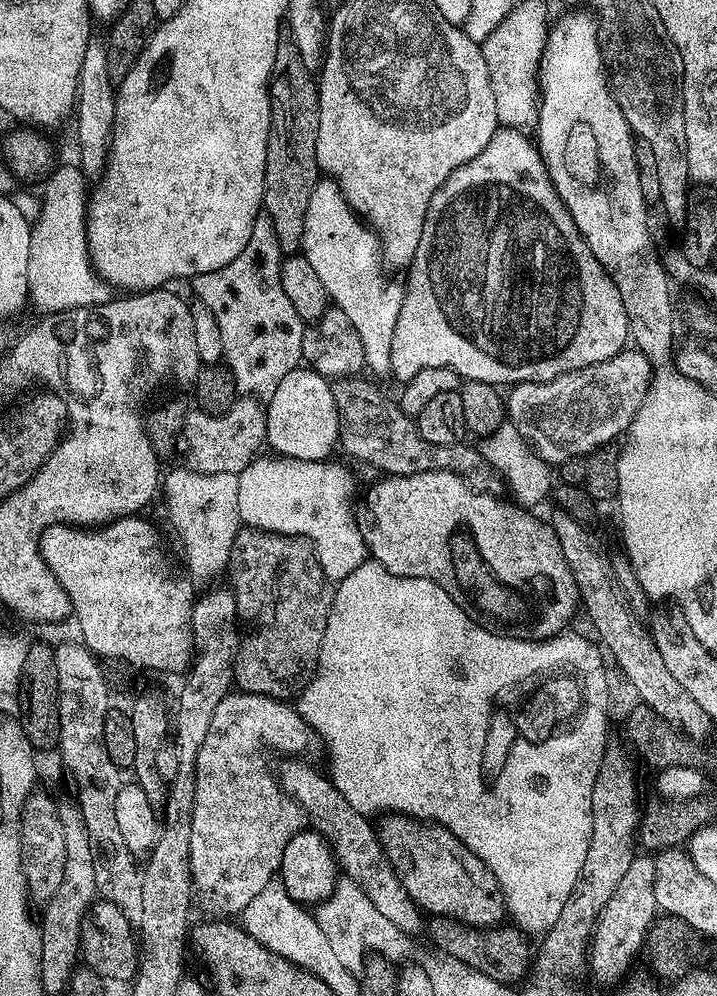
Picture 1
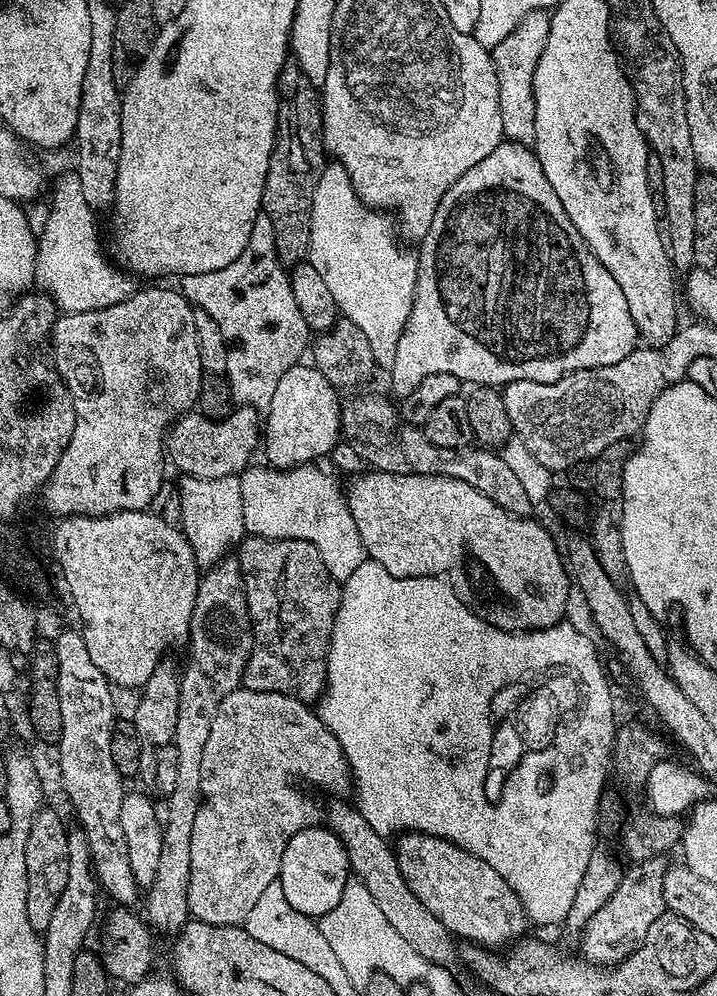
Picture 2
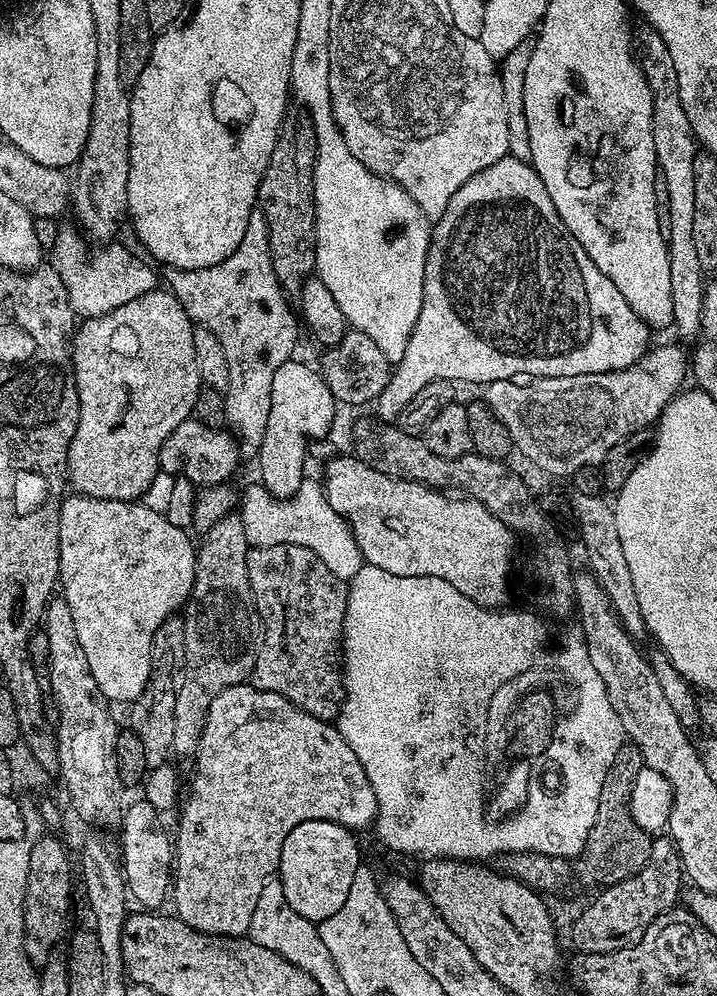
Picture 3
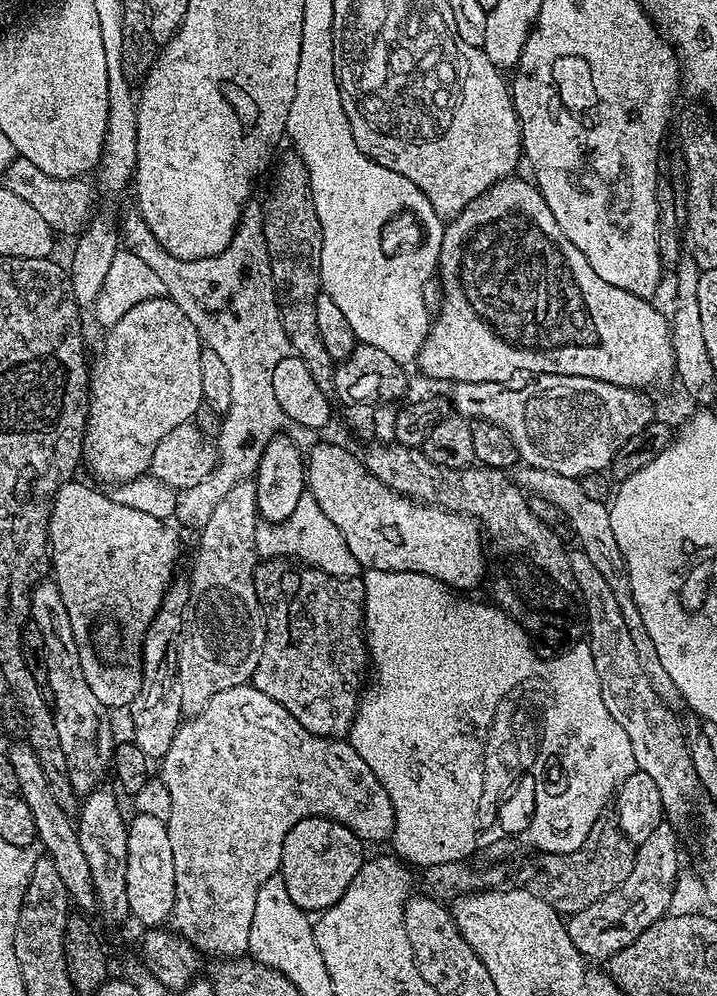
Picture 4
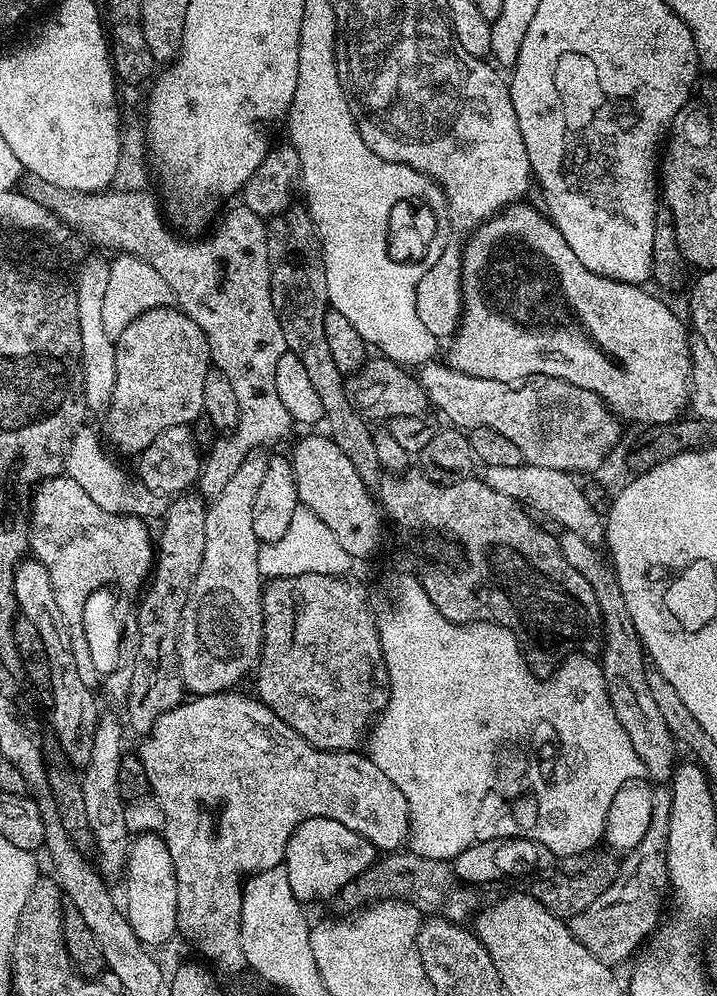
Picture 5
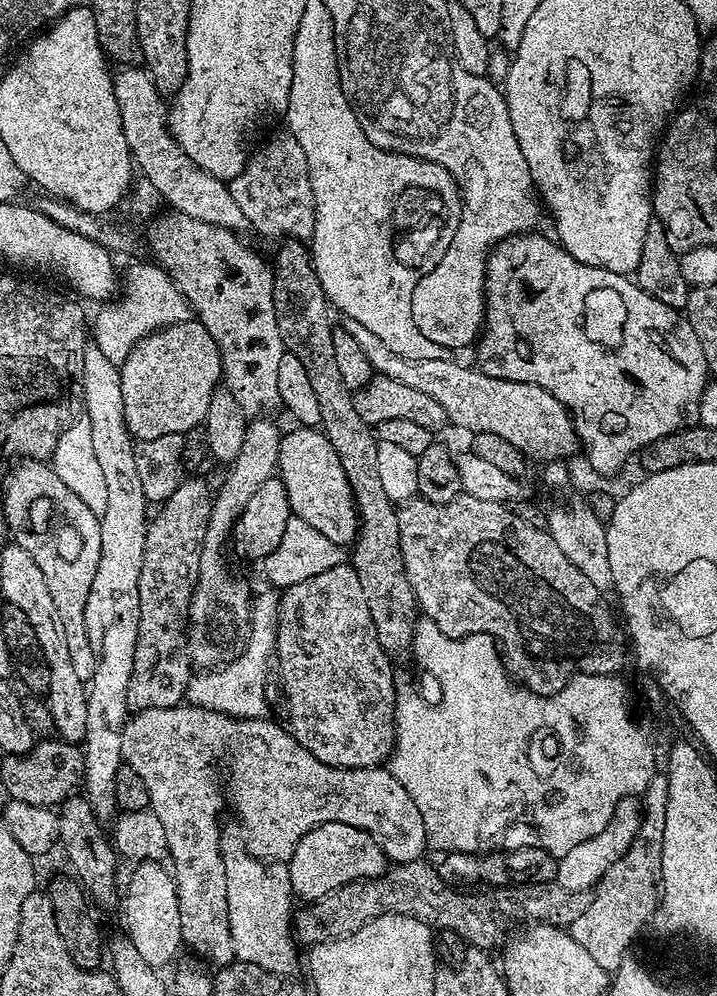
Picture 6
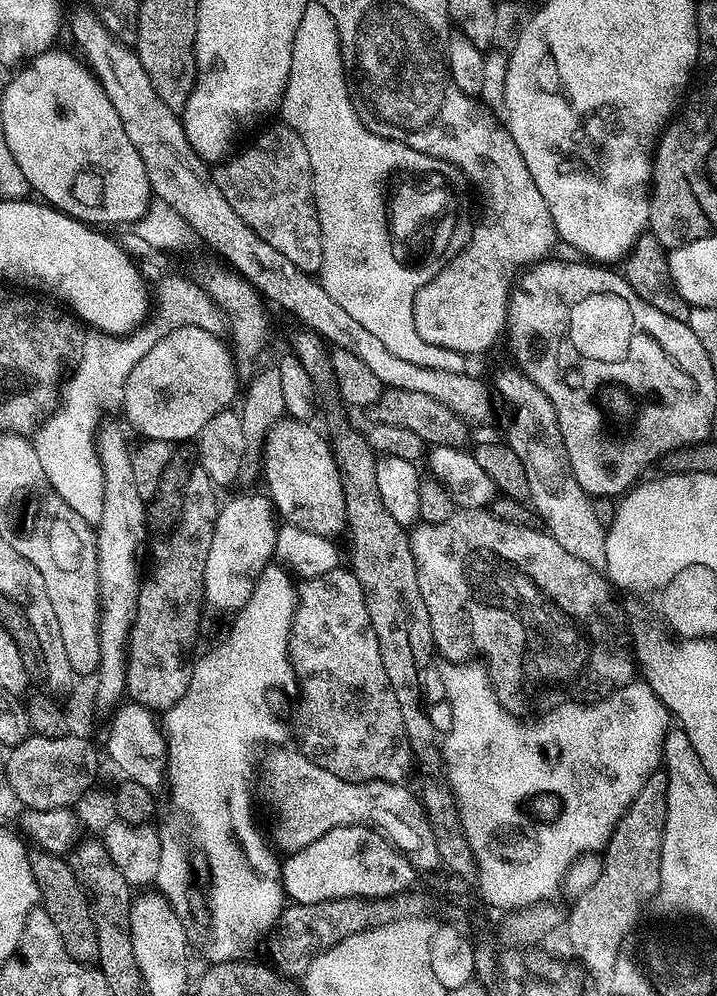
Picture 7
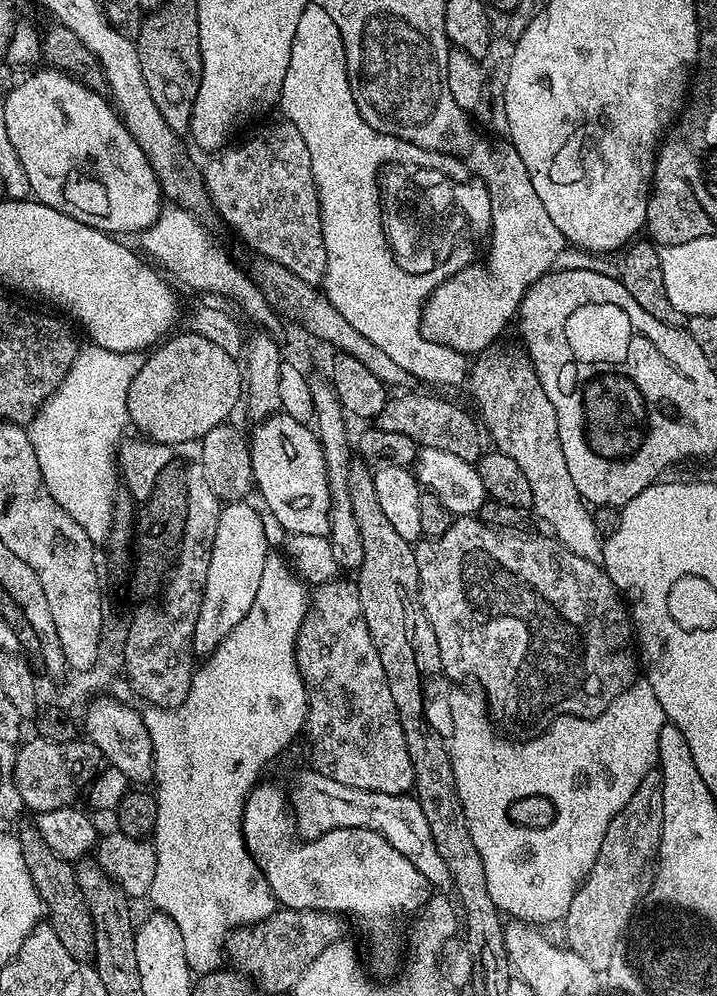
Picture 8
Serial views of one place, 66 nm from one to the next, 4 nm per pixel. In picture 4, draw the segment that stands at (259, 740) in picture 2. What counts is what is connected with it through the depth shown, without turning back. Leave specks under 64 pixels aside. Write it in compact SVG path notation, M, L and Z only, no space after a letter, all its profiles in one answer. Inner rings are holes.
M251 683L234 686L230 690L222 690L222 694L214 694L214 698L210 698L204 712L201 712L199 716L185 719L177 728L172 745L166 750L159 764L158 778L166 786L166 790L170 790L172 803L172 813L166 822L170 834L170 850L174 853L174 886L176 887L174 910L170 920L173 925L176 923L175 931L185 940L189 940L201 954L209 952L212 956L220 956L216 958L240 958L248 952L250 922L254 922L254 902L258 902L258 890L262 882L266 882L266 878L279 873L282 862L282 842L286 842L286 834L290 834L290 830L294 830L298 822L311 816L321 816L327 820L336 820L340 824L345 824L361 842L369 842L368 840L388 842L392 839L394 806L390 802L390 796L386 794L382 782L374 778L374 770L370 770L370 766L366 766L366 762L358 758L358 754L347 739L325 738L310 734L310 730L306 730L306 726L302 726L298 718L290 714L290 710L278 706L274 698L266 698L266 694L252 687Z

